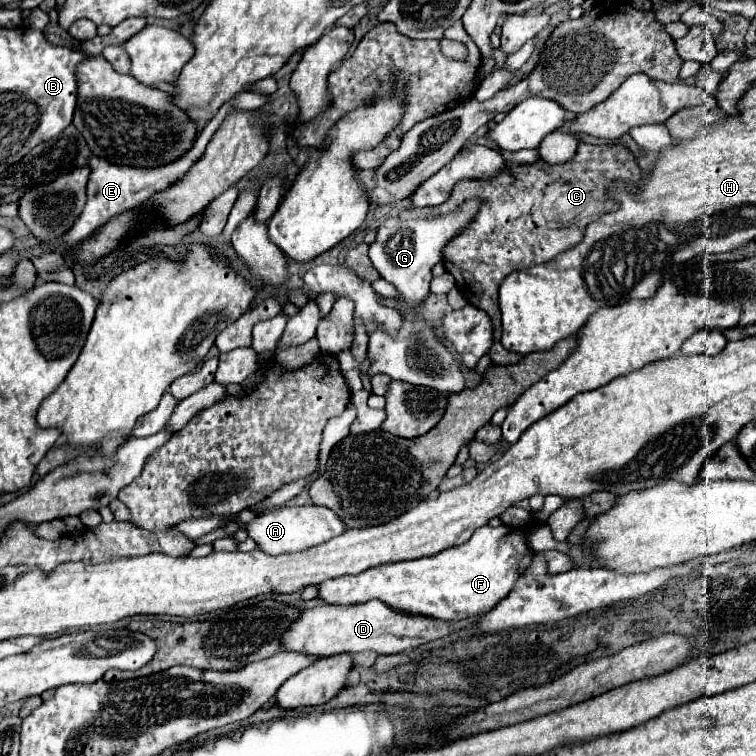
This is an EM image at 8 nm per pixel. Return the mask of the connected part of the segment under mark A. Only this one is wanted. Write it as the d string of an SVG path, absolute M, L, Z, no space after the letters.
M305 505L305 507L281 507L281 509L261 511L251 523L245 525L245 531L261 551L271 555L281 555L281 553L295 553L325 543L327 539L341 535L345 531L345 525L331 509Z

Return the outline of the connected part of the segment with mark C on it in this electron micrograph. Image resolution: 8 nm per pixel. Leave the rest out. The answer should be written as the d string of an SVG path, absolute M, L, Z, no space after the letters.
M579 143L575 157L569 159L567 163L549 165L543 159L539 159L531 165L511 163L511 165L503 167L503 171L499 171L499 175L495 175L491 179L481 179L481 181L479 179L465 179L463 183L457 183L455 191L451 193L451 199L447 199L447 203L441 203L439 207L419 209L419 207L409 205L407 209L403 209L399 213L399 217L401 219L427 219L427 217L435 217L435 215L447 215L447 213L453 213L467 199L483 199L483 207L479 207L479 211L475 213L475 219L443 247L443 265L455 277L457 289L463 293L467 303L483 309L491 317L493 345L489 349L489 355L491 355L493 363L509 365L509 363L517 363L521 359L521 355L511 353L501 345L501 313L499 313L499 301L497 301L497 291L499 291L501 281L513 271L521 271L521 269L533 267L533 265L547 263L555 255L581 243L583 231L591 221L595 221L601 215L611 213L619 207L619 203L613 201L609 195L613 181L623 181L631 191L639 191L641 179L643 179L641 169L639 169L633 153L627 147Z

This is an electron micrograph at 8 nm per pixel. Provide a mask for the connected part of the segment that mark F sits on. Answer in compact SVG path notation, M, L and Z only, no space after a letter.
M507 525L479 527L473 537L453 549L415 561L371 567L359 575L345 575L317 585L317 597L327 605L357 605L379 599L395 611L423 615L441 621L463 621L477 613L491 611L509 595L515 581L531 565L533 551L523 539L525 529Z

